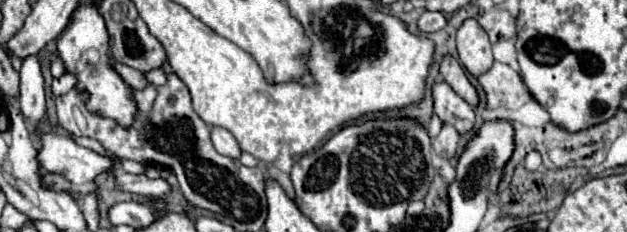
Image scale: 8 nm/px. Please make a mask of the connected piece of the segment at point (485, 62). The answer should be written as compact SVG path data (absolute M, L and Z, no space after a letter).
M466 19L460 25L456 33L456 43L460 61L470 75L478 77L484 71L488 71L488 67L492 67L494 57L490 49L490 39L476 19Z

